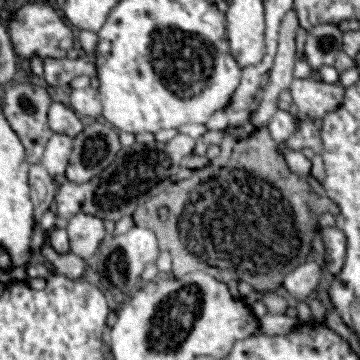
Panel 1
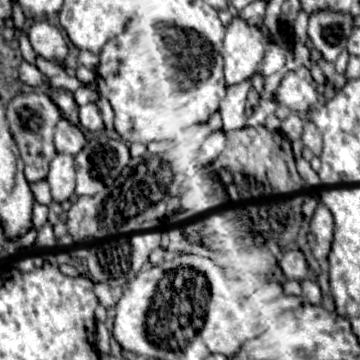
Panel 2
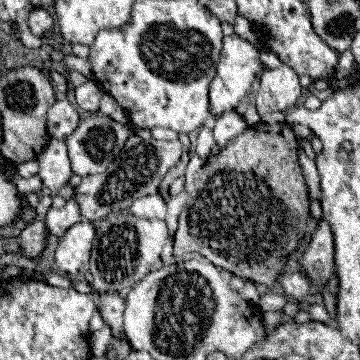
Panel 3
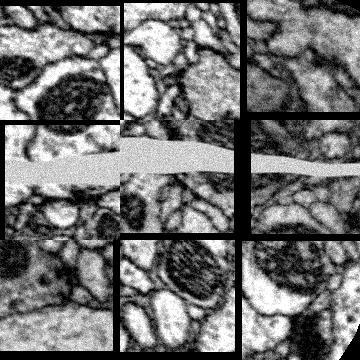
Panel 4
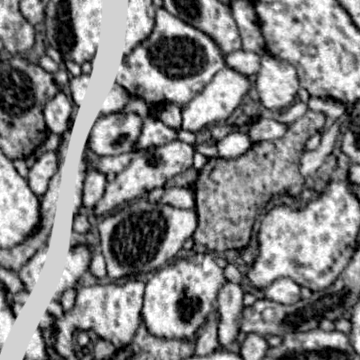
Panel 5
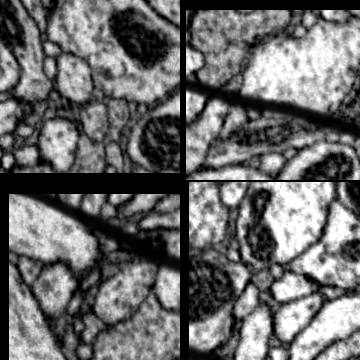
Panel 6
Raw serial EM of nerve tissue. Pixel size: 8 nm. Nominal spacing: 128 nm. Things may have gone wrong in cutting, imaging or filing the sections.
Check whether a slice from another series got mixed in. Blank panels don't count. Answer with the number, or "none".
none

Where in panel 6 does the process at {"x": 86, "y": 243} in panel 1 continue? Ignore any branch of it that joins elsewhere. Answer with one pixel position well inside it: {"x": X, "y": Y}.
{"x": 55, "y": 288}

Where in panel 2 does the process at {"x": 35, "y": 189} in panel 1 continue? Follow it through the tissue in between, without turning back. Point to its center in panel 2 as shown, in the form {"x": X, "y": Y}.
{"x": 40, "y": 190}

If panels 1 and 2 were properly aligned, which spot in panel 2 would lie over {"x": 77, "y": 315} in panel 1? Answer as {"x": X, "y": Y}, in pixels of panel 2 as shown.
{"x": 75, "y": 306}

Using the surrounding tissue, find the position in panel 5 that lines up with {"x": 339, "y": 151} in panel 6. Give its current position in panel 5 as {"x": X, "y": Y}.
{"x": 336, "y": 341}

